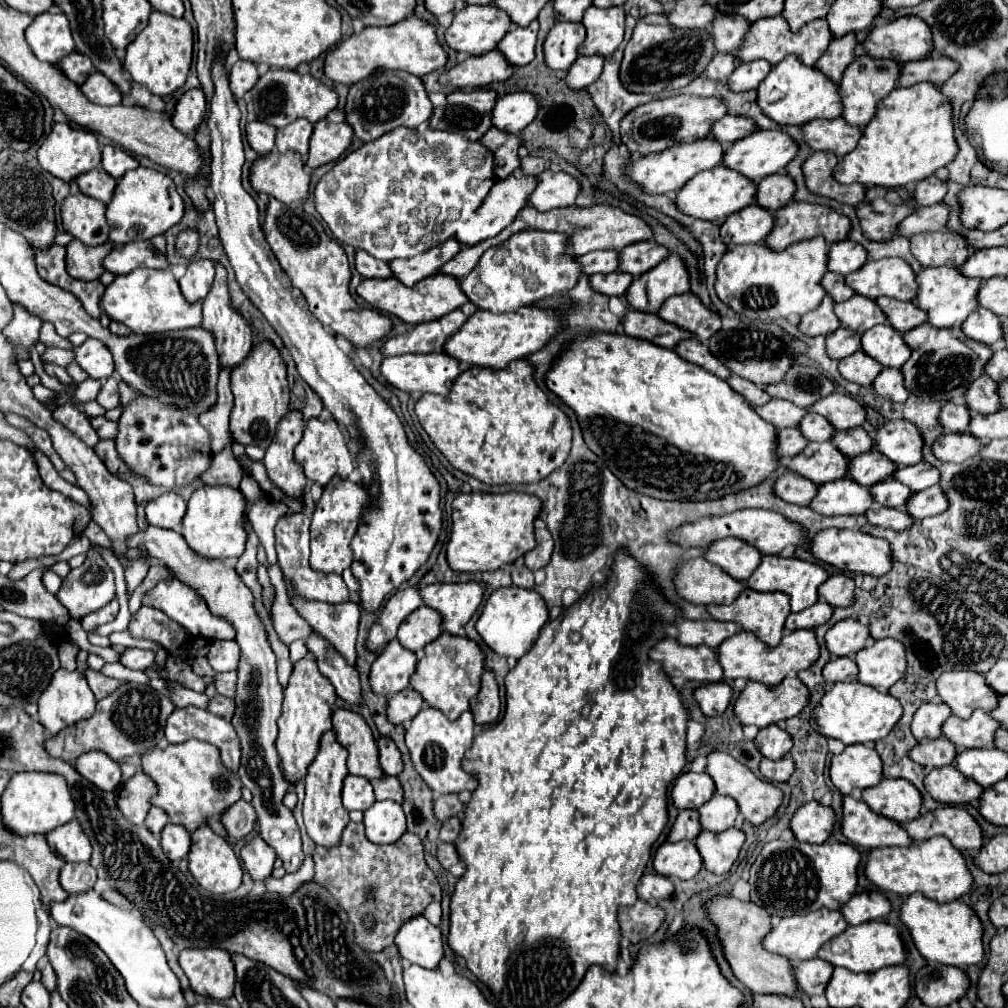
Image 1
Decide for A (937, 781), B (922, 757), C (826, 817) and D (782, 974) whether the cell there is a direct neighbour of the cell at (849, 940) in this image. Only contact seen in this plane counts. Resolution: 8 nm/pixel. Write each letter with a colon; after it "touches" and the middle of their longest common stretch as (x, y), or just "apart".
A: apart
B: apart
C: apart
D: apart

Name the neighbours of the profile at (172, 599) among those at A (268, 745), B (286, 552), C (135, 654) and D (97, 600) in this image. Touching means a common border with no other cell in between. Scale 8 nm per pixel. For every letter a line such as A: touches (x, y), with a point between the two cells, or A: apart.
A: touches (206, 604)
B: apart
C: apart
D: apart

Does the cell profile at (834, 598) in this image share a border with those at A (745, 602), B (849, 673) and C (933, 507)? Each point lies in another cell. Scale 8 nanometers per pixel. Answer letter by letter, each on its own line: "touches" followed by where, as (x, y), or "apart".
A: apart
B: apart
C: apart

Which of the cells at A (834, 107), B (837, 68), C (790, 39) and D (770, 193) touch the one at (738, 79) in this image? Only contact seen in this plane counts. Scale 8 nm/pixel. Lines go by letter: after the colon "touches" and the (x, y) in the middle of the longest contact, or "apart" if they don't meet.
A: touches (763, 77)
B: apart
C: touches (757, 59)
D: apart

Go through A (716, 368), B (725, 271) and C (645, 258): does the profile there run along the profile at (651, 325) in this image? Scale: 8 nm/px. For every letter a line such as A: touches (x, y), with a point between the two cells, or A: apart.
A: touches (682, 341)
B: apart
C: apart

